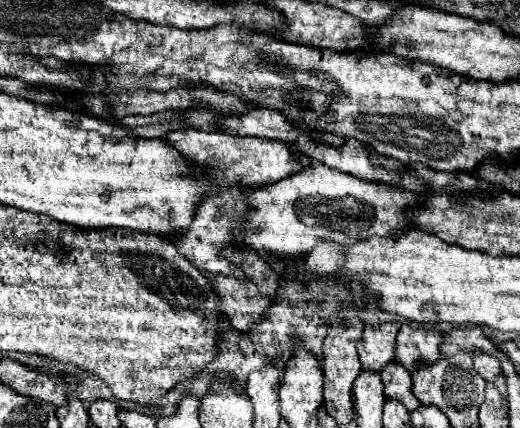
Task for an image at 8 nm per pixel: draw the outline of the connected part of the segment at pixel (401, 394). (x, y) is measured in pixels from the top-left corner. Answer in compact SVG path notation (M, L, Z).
M396 361L388 363L384 371L380 371L380 375L382 375L386 397L398 399L400 403L404 403L408 411L414 411L420 405L420 401L412 393L412 375L404 367L400 367L400 363Z

